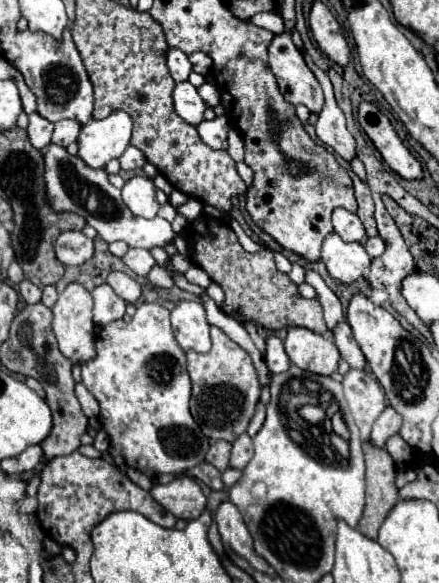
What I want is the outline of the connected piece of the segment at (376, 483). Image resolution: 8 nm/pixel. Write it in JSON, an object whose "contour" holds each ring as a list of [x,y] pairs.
{"contour":[[[365,443],[363,451],[367,465],[367,499],[357,529],[375,541],[379,527],[399,501],[395,487],[395,463],[385,449]]]}

